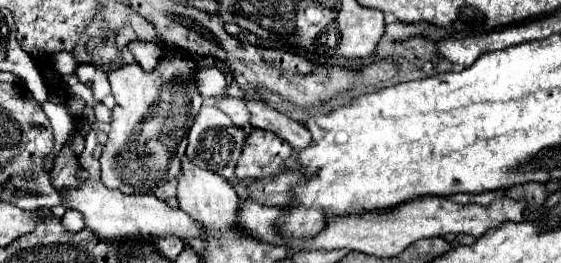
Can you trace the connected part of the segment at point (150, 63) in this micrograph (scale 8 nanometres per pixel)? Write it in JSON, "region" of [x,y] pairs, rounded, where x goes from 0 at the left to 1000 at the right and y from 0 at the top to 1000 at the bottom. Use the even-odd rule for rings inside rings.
{"region":[[[237,156],[237,163],[230,163],[230,186],[237,194],[237,209],[244,217],[244,240],[251,240],[251,255],[255,255],[255,262],[273,270],[273,255],[280,247],[276,232],[283,224],[283,202],[287,202],[287,171]]]}

